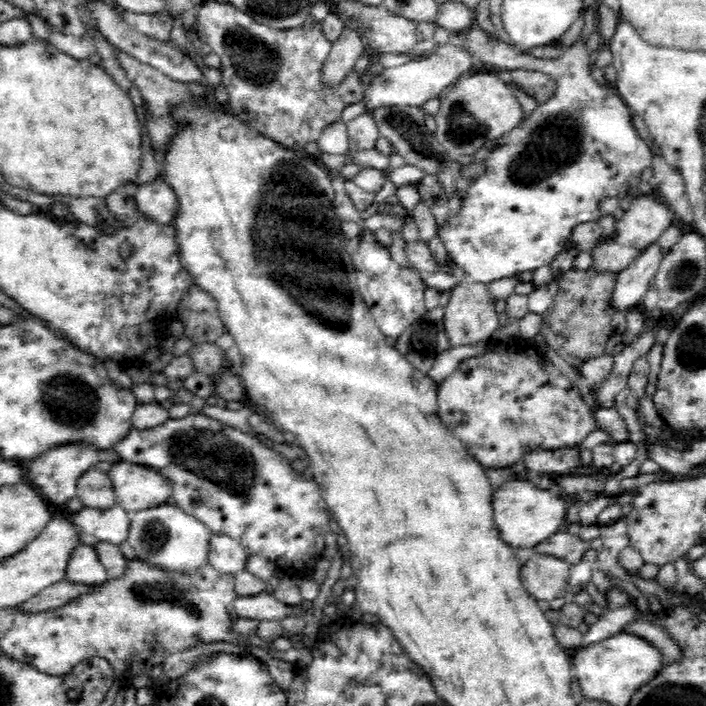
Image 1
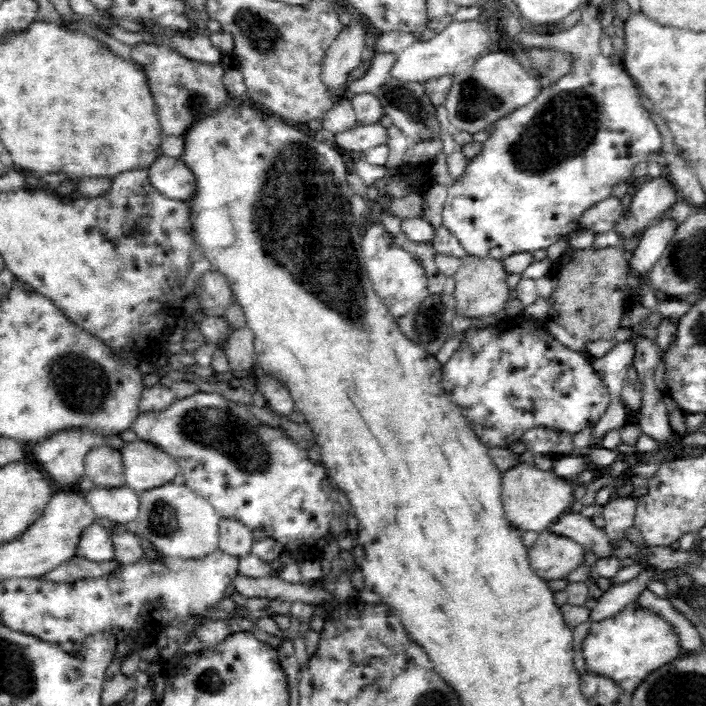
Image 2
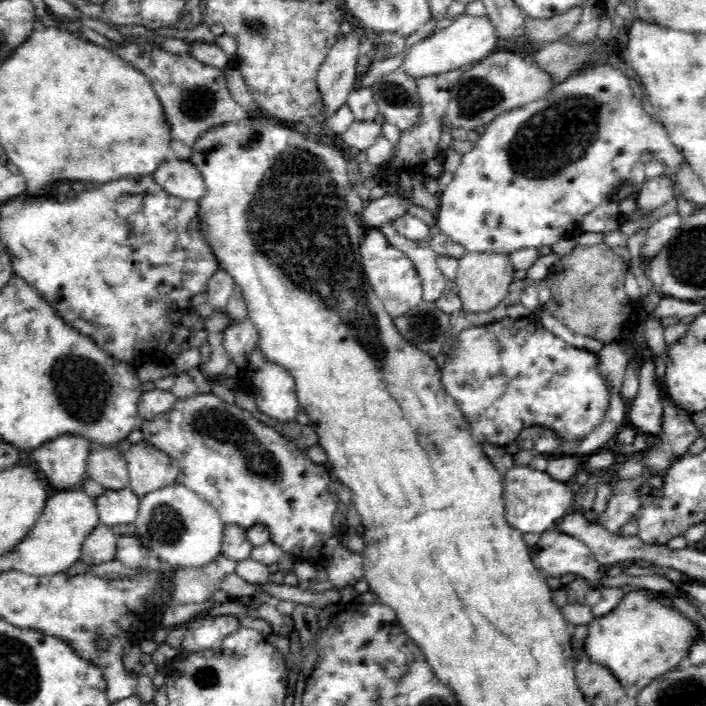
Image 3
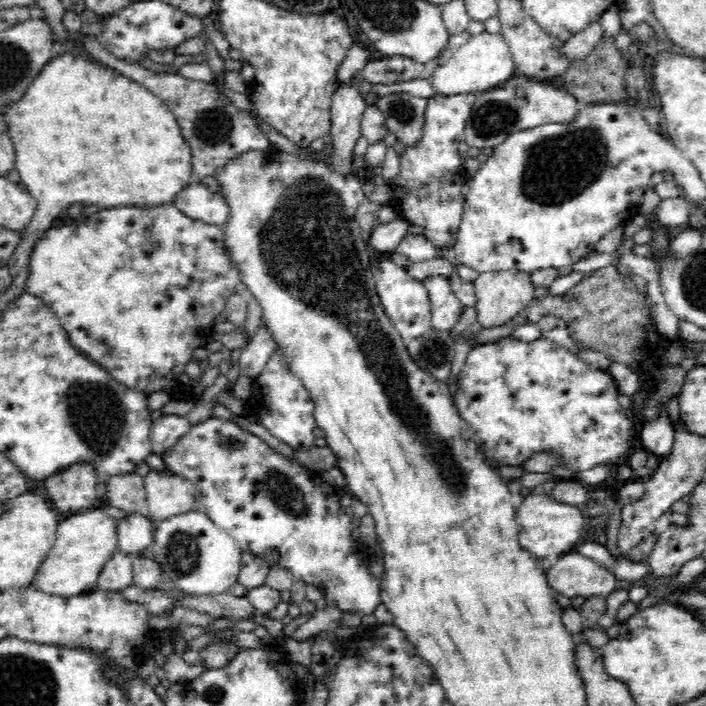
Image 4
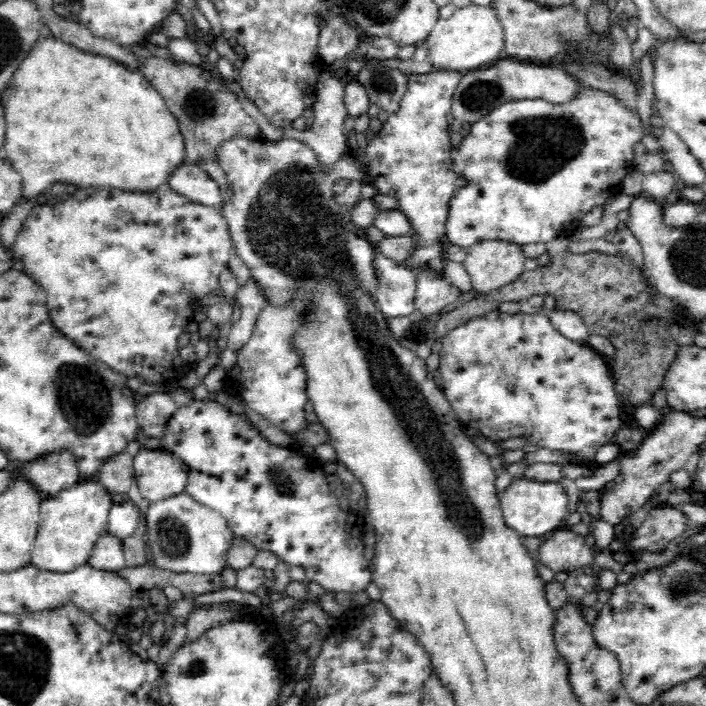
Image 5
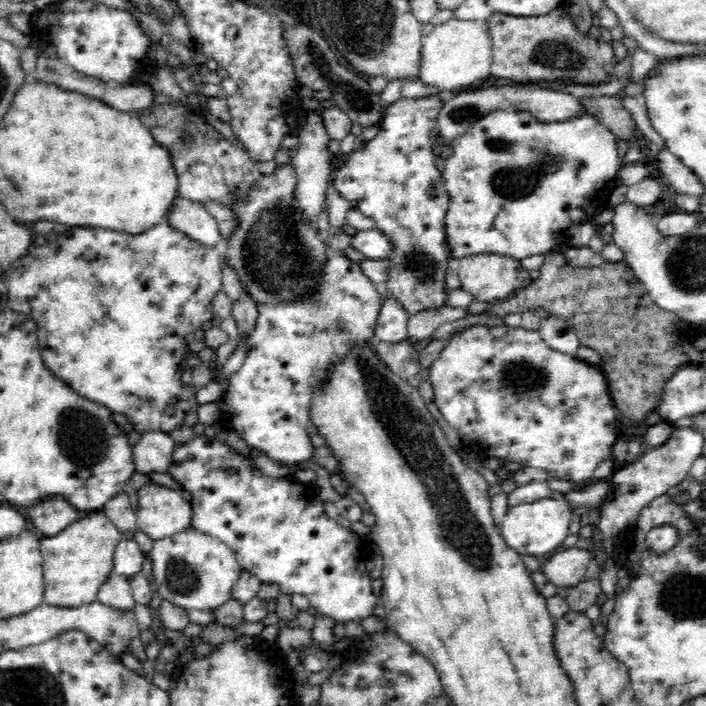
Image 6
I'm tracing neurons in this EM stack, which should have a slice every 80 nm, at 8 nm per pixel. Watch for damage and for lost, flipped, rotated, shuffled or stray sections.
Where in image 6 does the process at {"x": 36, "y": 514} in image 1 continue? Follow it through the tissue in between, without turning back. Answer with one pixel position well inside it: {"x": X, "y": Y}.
{"x": 7, "y": 580}

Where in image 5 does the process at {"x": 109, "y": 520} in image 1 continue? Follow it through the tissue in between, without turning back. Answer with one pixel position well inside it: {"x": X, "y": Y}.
{"x": 124, "y": 516}

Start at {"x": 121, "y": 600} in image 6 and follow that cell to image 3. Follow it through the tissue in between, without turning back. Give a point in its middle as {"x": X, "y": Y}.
{"x": 100, "y": 547}

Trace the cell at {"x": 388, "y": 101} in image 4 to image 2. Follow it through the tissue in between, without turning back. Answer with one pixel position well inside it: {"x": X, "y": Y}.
{"x": 406, "y": 104}

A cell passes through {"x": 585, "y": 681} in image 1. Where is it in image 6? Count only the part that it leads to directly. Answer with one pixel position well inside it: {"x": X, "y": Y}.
{"x": 686, "y": 624}

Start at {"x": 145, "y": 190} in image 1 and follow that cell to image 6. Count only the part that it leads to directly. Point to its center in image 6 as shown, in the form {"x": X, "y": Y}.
{"x": 189, "y": 217}

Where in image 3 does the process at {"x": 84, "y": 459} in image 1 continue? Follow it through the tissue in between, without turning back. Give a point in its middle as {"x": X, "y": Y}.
{"x": 63, "y": 462}

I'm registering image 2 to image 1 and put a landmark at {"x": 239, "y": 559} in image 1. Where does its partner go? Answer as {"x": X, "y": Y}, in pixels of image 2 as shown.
{"x": 245, "y": 537}

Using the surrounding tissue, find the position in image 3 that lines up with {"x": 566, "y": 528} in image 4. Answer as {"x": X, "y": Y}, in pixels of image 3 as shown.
{"x": 552, "y": 505}

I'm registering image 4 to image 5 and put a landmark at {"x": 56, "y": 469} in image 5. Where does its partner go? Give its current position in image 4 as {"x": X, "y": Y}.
{"x": 70, "y": 492}

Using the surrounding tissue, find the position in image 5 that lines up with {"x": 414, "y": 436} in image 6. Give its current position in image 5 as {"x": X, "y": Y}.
{"x": 417, "y": 414}

